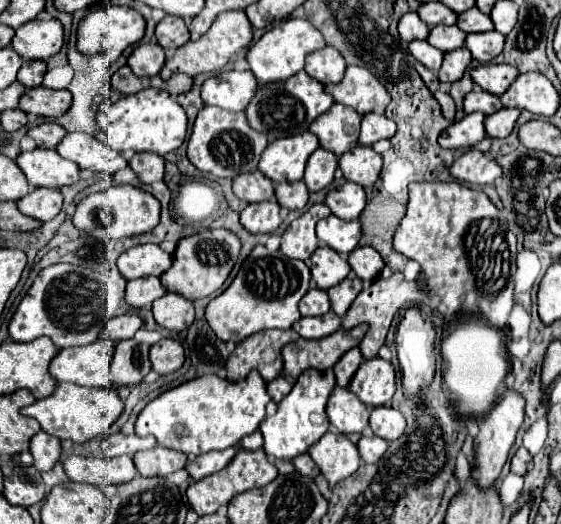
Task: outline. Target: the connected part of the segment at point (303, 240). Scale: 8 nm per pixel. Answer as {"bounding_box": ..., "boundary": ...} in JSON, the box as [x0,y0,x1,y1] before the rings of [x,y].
{"bounding_box":[280,203,330,261],"boundary":[[[320,203],[320,205],[312,205],[310,211],[306,211],[302,217],[292,221],[290,227],[282,235],[282,247],[280,247],[282,253],[292,259],[308,261],[318,247],[314,227],[320,219],[324,219],[328,215],[330,215],[328,205]]]}

